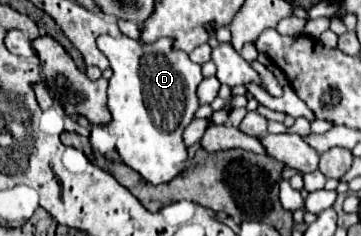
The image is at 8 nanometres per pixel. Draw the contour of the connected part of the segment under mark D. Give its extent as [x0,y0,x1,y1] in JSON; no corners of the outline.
[96,35,202,185]

